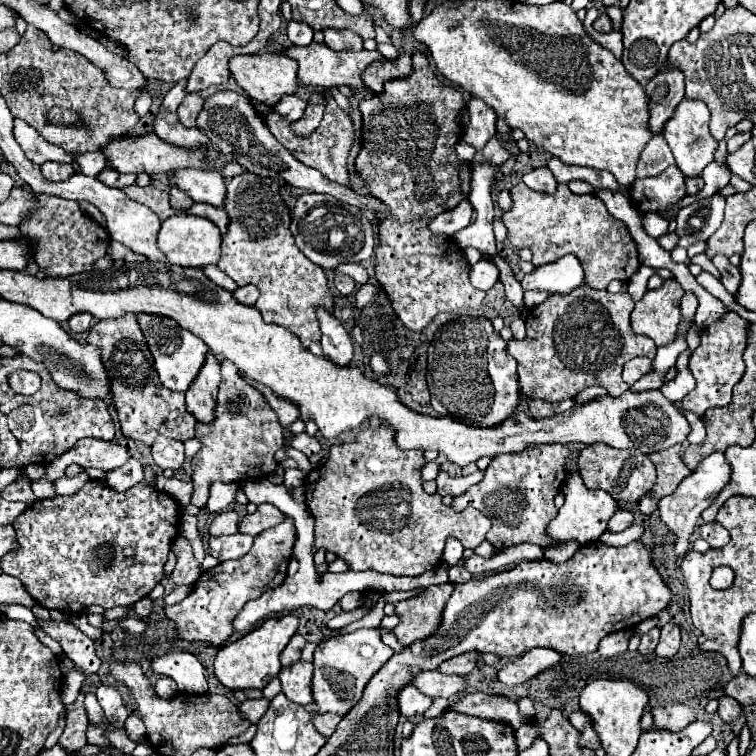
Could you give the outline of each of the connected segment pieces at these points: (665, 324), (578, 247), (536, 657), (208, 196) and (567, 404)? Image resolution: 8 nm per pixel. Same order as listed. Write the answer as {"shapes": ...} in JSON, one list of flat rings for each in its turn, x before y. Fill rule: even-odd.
{"shapes":[[[668,279,660,289,646,291,646,295,636,303,632,311,632,329,640,335,650,335,656,345,668,345,676,339,676,327,680,323,680,299,684,289,674,281]],[[518,183,512,189,514,207,504,213,504,223,508,229,508,241,518,247,530,247,536,267,554,263,564,255,576,255,584,269,584,281,592,289,606,289,614,279,628,283,630,277,638,271,640,259,638,249,626,227,620,221,610,217,606,205,600,197,594,195,574,195,568,185,558,185,556,193,538,193]],[[530,649,520,659,506,663,498,669,496,677,498,681,506,685,520,685,544,671,546,667,552,667,560,661,560,655,554,649]],[[180,169,170,173,168,177,172,181,172,187,182,189,192,201,222,207,226,193,224,193,224,177,220,173]],[[530,399,528,401,528,409,530,409,530,415,535,419,543,419,552,417,552,415,558,415,562,411,568,411,576,405,574,399,564,399,564,401,558,401,558,403,550,403,550,401,544,401,544,399]]]}

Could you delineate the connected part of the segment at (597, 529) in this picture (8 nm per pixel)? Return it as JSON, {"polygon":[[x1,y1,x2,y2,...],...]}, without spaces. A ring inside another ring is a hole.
{"polygon":[[578,473,570,475,566,485,562,487,562,493,566,495,566,503,560,507,558,517,550,523,550,533,558,543,564,543,568,539,576,539,582,545,594,543,598,541,598,537,606,531,610,517,618,511,618,501,606,493,606,491,590,491,586,489,586,485,582,483,582,477]]}

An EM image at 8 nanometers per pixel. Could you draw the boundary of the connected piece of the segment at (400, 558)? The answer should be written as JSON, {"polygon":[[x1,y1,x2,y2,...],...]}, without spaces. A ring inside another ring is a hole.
{"polygon":[[382,423,380,427,370,427,370,429,362,431,356,437,354,443,336,443,336,445,332,445,328,461,322,467,312,469,308,473,308,477,306,477,306,505,308,505,308,509,310,509,310,513,312,513,314,521,316,521,316,549,332,551,334,555,344,559,350,565,352,571,378,571,378,573,388,573,388,575,396,575,396,577,402,577,402,575,418,577,418,575,422,575,422,573,426,573,430,569,436,569,442,563,442,549,444,549,448,537,458,539,464,545,464,549,476,549,484,541,484,537,486,537,486,533,490,529,490,519,484,513,476,511,476,509,466,509,462,513,456,513,452,507,442,505,442,497,438,493,436,495,428,495,422,489,422,477,420,477,420,471,426,465,424,451,420,451,420,449,402,451,402,449,398,449,394,437,396,437,396,429,392,425]]}

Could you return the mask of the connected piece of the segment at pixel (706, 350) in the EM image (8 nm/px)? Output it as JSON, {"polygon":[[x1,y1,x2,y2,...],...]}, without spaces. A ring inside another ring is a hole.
{"polygon":[[728,313,726,321,718,321,718,325,710,325,710,329,702,331,702,343,690,357,690,371,696,379,696,389,684,397,684,407,696,415,704,415,706,409,728,405,732,399,732,387,744,375,744,359,742,353,748,343,748,321,738,313]]}

